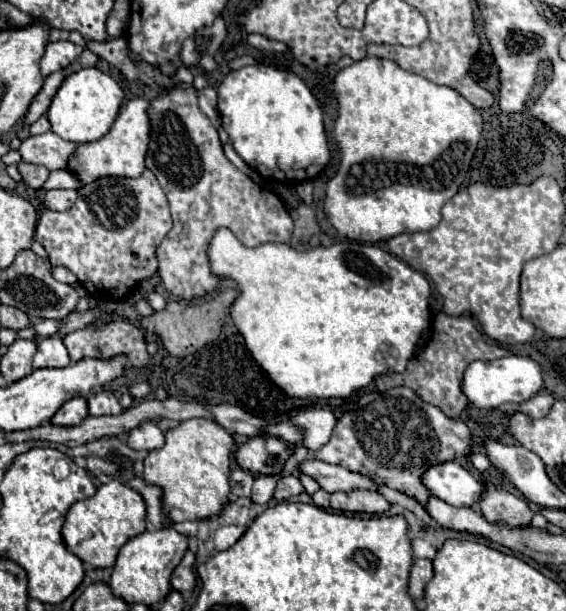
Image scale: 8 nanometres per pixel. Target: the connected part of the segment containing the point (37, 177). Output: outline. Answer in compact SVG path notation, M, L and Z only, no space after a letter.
M24 161L18 165L18 169L20 169L22 177L24 177L24 183L30 185L30 187L34 187L34 189L40 189L46 183L48 175L50 175L50 171L46 167L24 163Z

